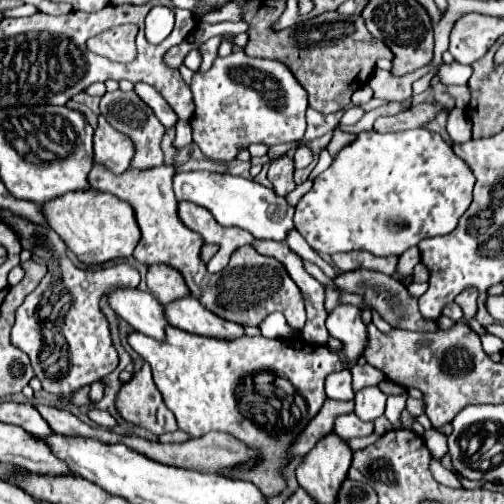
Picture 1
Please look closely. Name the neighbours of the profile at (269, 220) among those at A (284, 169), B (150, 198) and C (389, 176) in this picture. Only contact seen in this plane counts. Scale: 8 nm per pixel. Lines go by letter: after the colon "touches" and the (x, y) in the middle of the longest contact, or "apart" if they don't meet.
A: touches (277, 193)
B: touches (173, 190)
C: touches (293, 218)

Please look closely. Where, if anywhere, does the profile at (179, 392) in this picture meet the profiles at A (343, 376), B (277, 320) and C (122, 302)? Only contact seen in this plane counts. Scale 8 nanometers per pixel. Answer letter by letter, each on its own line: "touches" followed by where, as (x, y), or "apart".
A: touches (325, 378)
B: touches (275, 338)
C: touches (151, 336)

